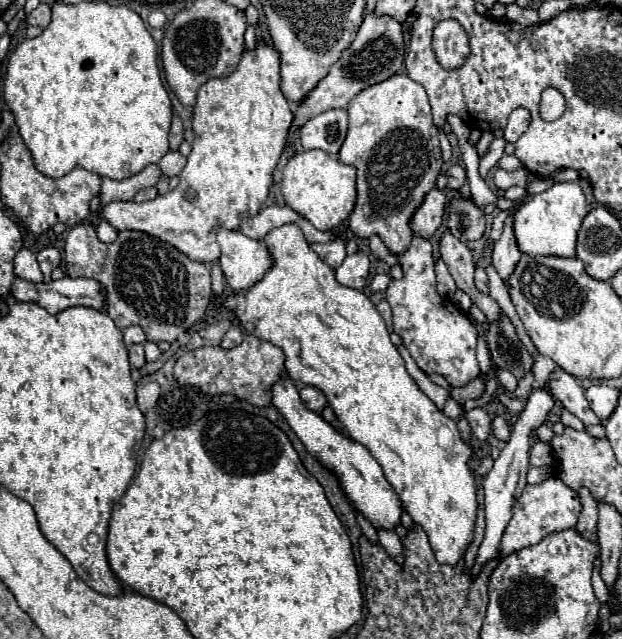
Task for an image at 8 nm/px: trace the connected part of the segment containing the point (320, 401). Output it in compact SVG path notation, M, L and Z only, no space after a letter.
M301 387L299 389L299 397L301 397L301 401L305 403L305 407L309 409L309 411L323 411L323 407L327 405L327 399L325 399L325 395L319 391L319 389L315 389L315 387Z

